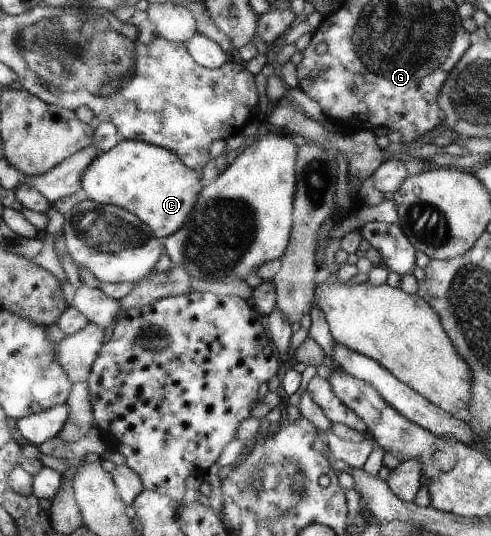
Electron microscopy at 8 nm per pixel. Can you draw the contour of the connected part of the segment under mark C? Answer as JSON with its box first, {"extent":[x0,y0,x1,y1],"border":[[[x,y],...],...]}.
{"extent":[82,139,203,240],"border":[[[123,139],[90,163],[82,177],[82,188],[89,200],[122,207],[135,214],[163,240],[181,230],[191,219],[203,191],[200,173],[187,167],[179,155],[167,148]]]}

